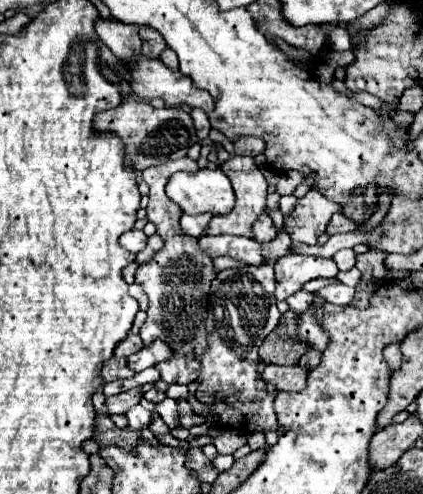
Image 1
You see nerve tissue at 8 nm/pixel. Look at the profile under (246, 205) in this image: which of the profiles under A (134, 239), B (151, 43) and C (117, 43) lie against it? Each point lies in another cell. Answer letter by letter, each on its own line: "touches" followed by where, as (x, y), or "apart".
A: apart
B: apart
C: apart

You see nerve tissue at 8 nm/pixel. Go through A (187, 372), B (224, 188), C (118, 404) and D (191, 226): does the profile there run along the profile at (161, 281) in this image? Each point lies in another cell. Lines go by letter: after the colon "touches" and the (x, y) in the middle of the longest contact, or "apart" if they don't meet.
A: touches (186, 356)
B: touches (168, 182)
C: apart
D: touches (183, 231)

